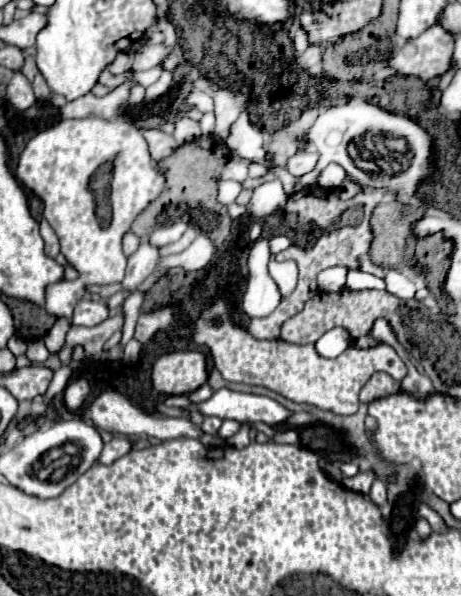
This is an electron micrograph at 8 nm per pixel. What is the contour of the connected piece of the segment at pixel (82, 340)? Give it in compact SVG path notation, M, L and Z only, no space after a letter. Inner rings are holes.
M119 310L115 316L109 316L107 320L103 320L101 324L93 326L93 328L83 328L83 326L71 326L67 332L67 342L65 348L59 352L59 358L63 364L71 362L71 350L73 346L81 344L85 348L85 356L87 358L97 358L103 352L103 344L105 340L123 328L123 310Z

